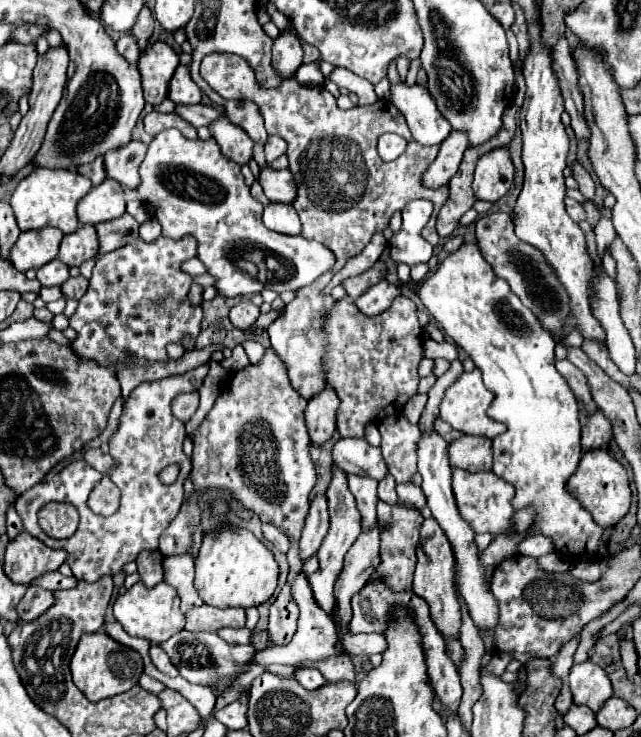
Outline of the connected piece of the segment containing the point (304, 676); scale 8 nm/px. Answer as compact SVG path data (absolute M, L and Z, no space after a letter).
M297 668L295 670L295 678L307 688L307 690L315 690L319 686L323 686L325 678L317 668Z

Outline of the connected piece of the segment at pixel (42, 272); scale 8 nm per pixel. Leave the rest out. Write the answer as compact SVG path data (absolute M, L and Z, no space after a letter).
M55 260L49 262L47 266L41 266L37 270L37 280L41 282L41 286L63 286L69 278L69 268L63 266L63 262Z

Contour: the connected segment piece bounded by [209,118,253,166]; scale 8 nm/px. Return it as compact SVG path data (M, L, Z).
M219 118L215 126L209 126L211 134L215 136L219 148L223 150L223 156L233 160L235 164L243 166L253 158L253 142L243 134L243 130L235 128L235 124L227 118Z

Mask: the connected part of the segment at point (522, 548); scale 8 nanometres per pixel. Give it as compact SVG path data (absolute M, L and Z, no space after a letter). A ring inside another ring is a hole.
M539 534L539 536L529 538L527 542L519 544L519 550L517 550L517 552L519 552L519 554L525 554L525 556L535 556L535 558L539 558L539 556L545 556L545 554L555 552L555 546L553 546L551 538Z

